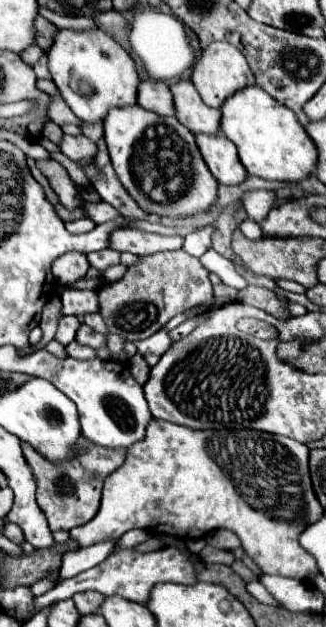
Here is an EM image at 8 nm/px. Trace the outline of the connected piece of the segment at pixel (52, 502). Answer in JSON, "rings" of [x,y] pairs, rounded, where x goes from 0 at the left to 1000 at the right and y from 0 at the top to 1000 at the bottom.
{"rings":[[[258,694],[239,697],[239,703],[227,710],[227,729],[215,735],[160,738],[141,729],[129,729],[104,713],[92,713],[92,707],[67,703],[61,710],[67,710],[74,732],[92,742],[104,764],[110,764],[110,777],[117,777],[110,780],[110,802],[135,815],[160,847],[178,847],[178,844],[215,847],[221,841],[270,834],[307,809],[319,764],[344,751],[356,751],[387,732],[387,719],[307,713],[282,703],[270,703]]]}

